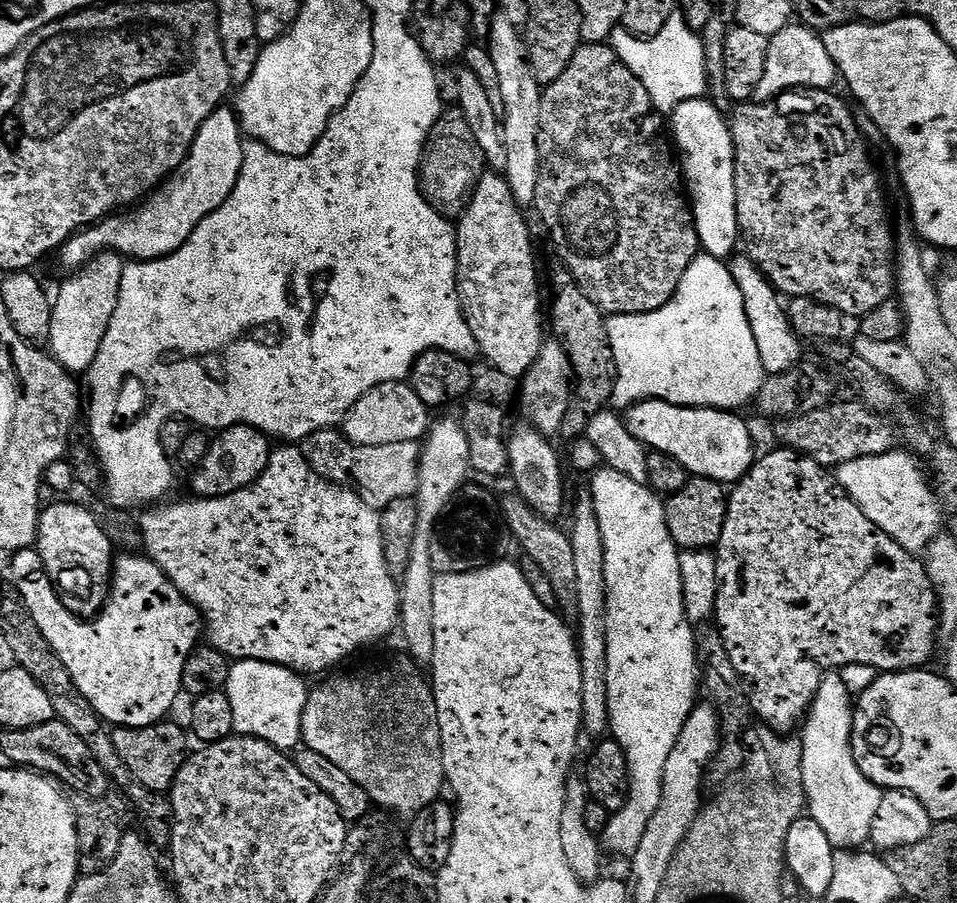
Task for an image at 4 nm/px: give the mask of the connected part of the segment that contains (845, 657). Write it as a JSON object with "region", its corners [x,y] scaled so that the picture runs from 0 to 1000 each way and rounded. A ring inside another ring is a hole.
{"region":[[[815,494],[812,497],[812,501],[800,502],[795,509],[793,506],[787,513],[786,519],[774,532],[770,532],[764,542],[761,551],[761,564],[759,565],[759,578],[754,583],[754,596],[750,599],[746,608],[748,630],[750,631],[750,658],[748,659],[746,690],[752,697],[754,711],[759,711],[759,724],[763,724],[763,733],[767,733],[767,742],[773,749],[778,764],[782,765],[782,776],[786,783],[789,796],[791,798],[795,797],[800,805],[808,806],[811,810],[808,812],[828,813],[837,805],[838,798],[843,794],[844,784],[851,777],[857,754],[861,752],[863,746],[868,745],[870,742],[879,742],[889,735],[908,735],[910,739],[915,740],[916,745],[920,746],[925,744],[952,744],[954,742],[964,741],[969,736],[966,734],[978,722],[978,709],[980,710],[980,670],[978,668],[978,656],[974,652],[974,646],[970,642],[970,631],[964,619],[958,618],[943,605],[938,605],[938,600],[934,600],[934,596],[930,596],[930,591],[917,587],[917,583],[913,583],[913,578],[909,578],[909,574],[905,574],[905,569],[901,569],[901,560],[897,560],[897,556],[892,556],[886,550],[884,543],[878,537],[877,530],[866,519],[859,517],[855,511],[846,508],[845,505],[840,505],[836,501],[830,501],[825,496]]]}

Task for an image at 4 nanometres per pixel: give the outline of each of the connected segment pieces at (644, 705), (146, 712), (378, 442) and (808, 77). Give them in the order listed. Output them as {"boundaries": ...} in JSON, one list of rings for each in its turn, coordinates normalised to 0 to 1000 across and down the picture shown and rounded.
{"boundaries":[[[[631,516],[618,528],[619,542],[617,548],[623,568],[625,569],[625,583],[629,587],[629,600],[633,614],[633,764],[635,765],[635,785],[637,786],[638,818],[645,819],[654,835],[656,845],[656,883],[650,893],[650,897],[638,900],[635,914],[629,924],[629,935],[644,948],[659,950],[667,941],[667,932],[671,932],[671,924],[675,924],[675,914],[679,906],[683,906],[683,897],[688,897],[688,888],[692,888],[692,856],[696,854],[696,839],[700,839],[700,831],[704,831],[704,822],[708,822],[708,813],[713,813],[713,804],[717,804],[717,795],[721,792],[729,772],[729,736],[727,734],[727,702],[725,692],[719,687],[715,674],[715,654],[713,653],[713,636],[711,635],[711,611],[706,602],[700,596],[700,587],[696,583],[696,569],[693,565],[685,567],[673,567],[674,537],[646,529],[642,519]]],[[[37,607],[18,611],[11,620],[16,659],[25,666],[31,684],[40,689],[40,698],[44,698],[48,711],[56,715],[56,724],[61,724],[61,729],[65,729],[65,738],[73,742],[77,760],[82,760],[90,777],[98,782],[104,796],[127,806],[152,806],[168,801],[175,794],[171,792],[179,786],[180,779],[190,771],[190,738],[194,738],[194,729],[211,709],[209,677],[184,652],[176,637],[160,620],[155,619],[154,615],[122,615],[112,669],[104,681],[85,684],[69,676],[69,671],[63,666],[63,657],[54,648],[54,641],[48,636],[42,612]]],[[[403,423],[399,427],[391,427],[391,432],[378,436],[378,441],[370,445],[370,450],[362,458],[357,477],[362,486],[374,494],[412,494],[412,489],[439,489],[447,482],[447,461],[448,452],[441,445],[441,441],[437,441],[437,436],[433,436],[429,424]]],[[[829,24],[805,41],[800,55],[800,78],[792,90],[792,100],[788,100],[786,111],[799,115],[819,102],[869,100],[875,96],[874,89],[876,93],[874,70],[871,64],[867,64],[867,55],[863,55],[860,39],[839,24]]]]}

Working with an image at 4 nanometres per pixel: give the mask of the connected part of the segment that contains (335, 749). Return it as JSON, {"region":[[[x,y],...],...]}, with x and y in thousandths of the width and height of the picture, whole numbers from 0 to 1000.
{"region":[[[419,724],[390,744],[372,744],[369,749],[344,748],[339,751],[344,753],[336,754],[330,763],[327,761],[323,765],[315,797],[318,828],[328,831],[328,835],[336,835],[336,839],[362,853],[362,857],[366,857],[366,862],[382,875],[386,887],[397,894],[394,896],[423,906],[436,904],[445,897],[445,893],[457,889],[466,866],[456,767],[452,759],[448,754],[446,757],[438,743],[442,744],[429,726]]]}

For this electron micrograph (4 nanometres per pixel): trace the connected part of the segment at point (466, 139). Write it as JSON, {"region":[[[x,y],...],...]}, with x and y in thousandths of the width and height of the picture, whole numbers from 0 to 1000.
{"region":[[[472,117],[461,123],[458,135],[454,135],[447,156],[443,159],[443,172],[440,173],[437,183],[439,210],[445,224],[463,239],[469,241],[484,239],[507,189],[506,172],[499,157],[495,157],[495,147],[491,145],[491,138],[487,136],[481,118]]]}

